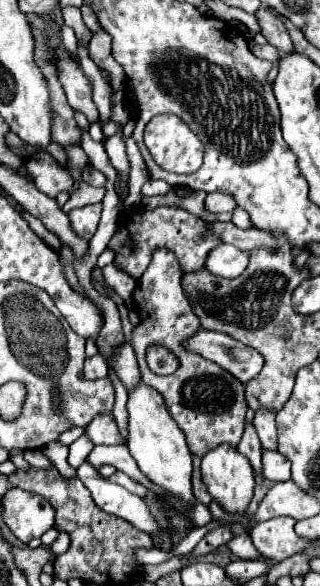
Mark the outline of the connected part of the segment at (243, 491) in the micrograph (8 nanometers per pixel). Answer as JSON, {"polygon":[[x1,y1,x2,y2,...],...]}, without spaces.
{"polygon":[[221,444,213,450,209,450,203,456,201,462,201,474,205,484,209,486,209,494,229,512,229,514,243,514,253,498,253,486,255,486,255,474,249,464,249,460,237,450,237,446]]}

